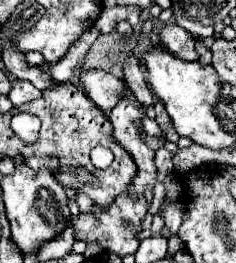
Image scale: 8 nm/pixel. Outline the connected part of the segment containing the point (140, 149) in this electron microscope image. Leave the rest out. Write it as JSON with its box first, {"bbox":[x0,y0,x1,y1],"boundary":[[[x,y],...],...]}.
{"bbox":[105,90,157,196],"boundary":[[[127,90],[127,94],[119,100],[119,104],[111,110],[111,112],[105,112],[105,116],[109,118],[109,122],[113,124],[113,138],[129,152],[129,156],[133,156],[135,164],[137,164],[137,180],[133,180],[133,186],[127,188],[129,196],[143,196],[143,190],[149,186],[153,188],[155,184],[155,174],[157,174],[157,168],[153,164],[153,156],[155,152],[145,144],[145,130],[143,130],[143,118],[145,118],[145,106],[143,104],[137,104],[137,98],[133,96],[131,90]]]}

